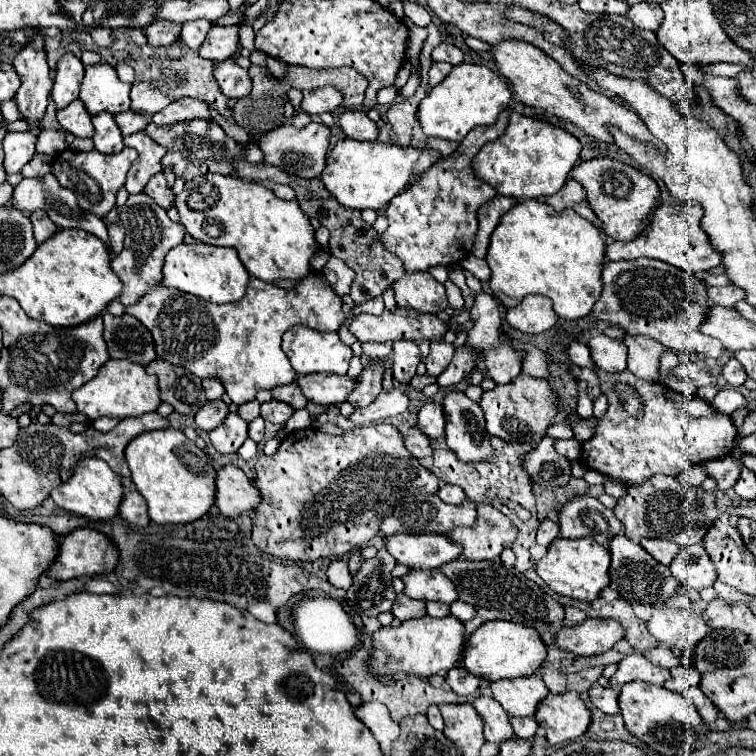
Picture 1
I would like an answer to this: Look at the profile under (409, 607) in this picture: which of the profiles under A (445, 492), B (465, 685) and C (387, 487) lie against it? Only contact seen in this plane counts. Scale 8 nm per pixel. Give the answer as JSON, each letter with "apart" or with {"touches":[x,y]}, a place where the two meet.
{"A":"apart","B":"apart","C":"apart"}

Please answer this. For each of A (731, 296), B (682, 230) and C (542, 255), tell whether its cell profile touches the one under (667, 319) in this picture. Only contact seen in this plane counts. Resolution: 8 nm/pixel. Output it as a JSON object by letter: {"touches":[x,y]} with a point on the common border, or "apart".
{"A":{"touches":[707,296]},"B":{"touches":[658,260]},"C":{"touches":[602,289]}}

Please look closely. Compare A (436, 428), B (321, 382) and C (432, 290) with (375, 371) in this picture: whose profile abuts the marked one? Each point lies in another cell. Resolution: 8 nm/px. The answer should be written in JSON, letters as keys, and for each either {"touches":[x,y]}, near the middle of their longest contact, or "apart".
{"A":"apart","B":{"touches":[353,389]},"C":"apart"}

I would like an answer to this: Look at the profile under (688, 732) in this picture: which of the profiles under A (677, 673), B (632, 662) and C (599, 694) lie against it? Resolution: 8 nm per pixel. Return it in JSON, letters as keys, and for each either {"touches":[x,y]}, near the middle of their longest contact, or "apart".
{"A":{"touches":[673,690]},"B":{"touches":[641,681]},"C":{"touches":[617,700]}}

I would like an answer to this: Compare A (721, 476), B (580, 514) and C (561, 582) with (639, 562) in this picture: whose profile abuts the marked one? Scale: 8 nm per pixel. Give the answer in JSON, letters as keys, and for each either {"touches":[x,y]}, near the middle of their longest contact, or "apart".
{"A":"apart","B":{"touches":[612,538]},"C":{"touches":[609,566]}}

